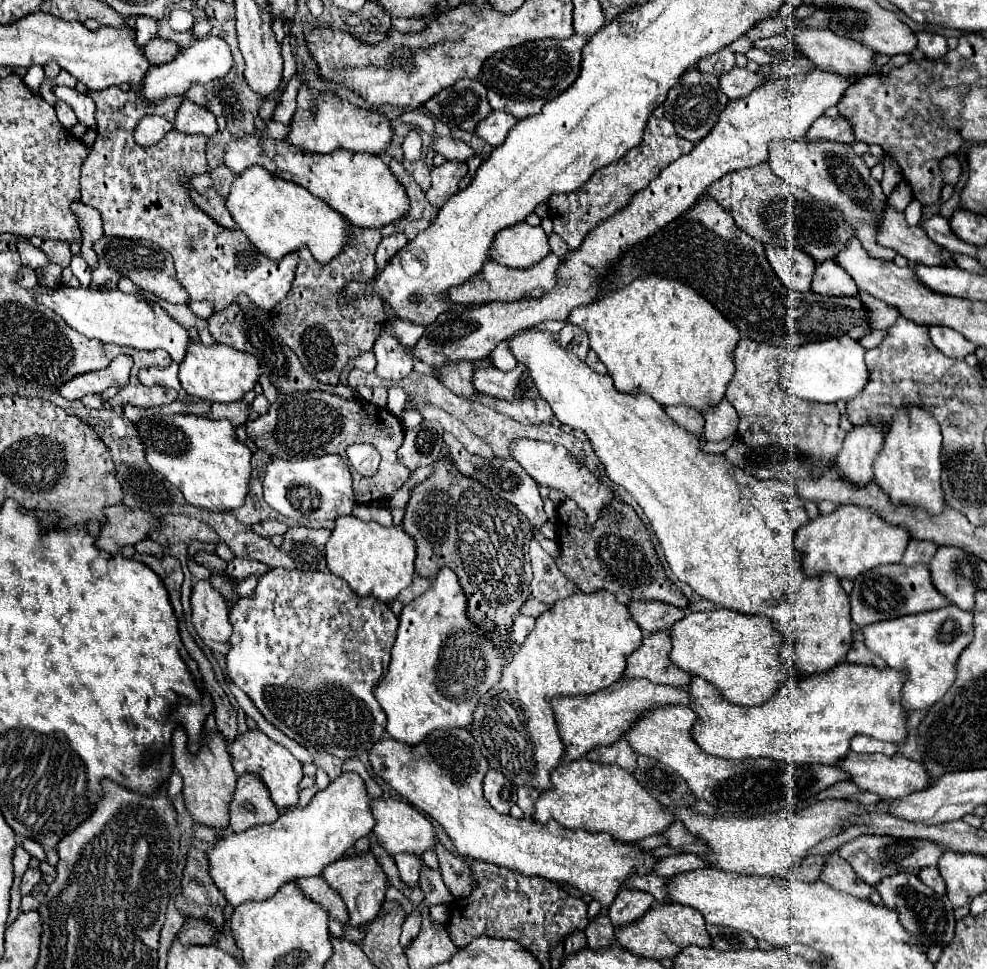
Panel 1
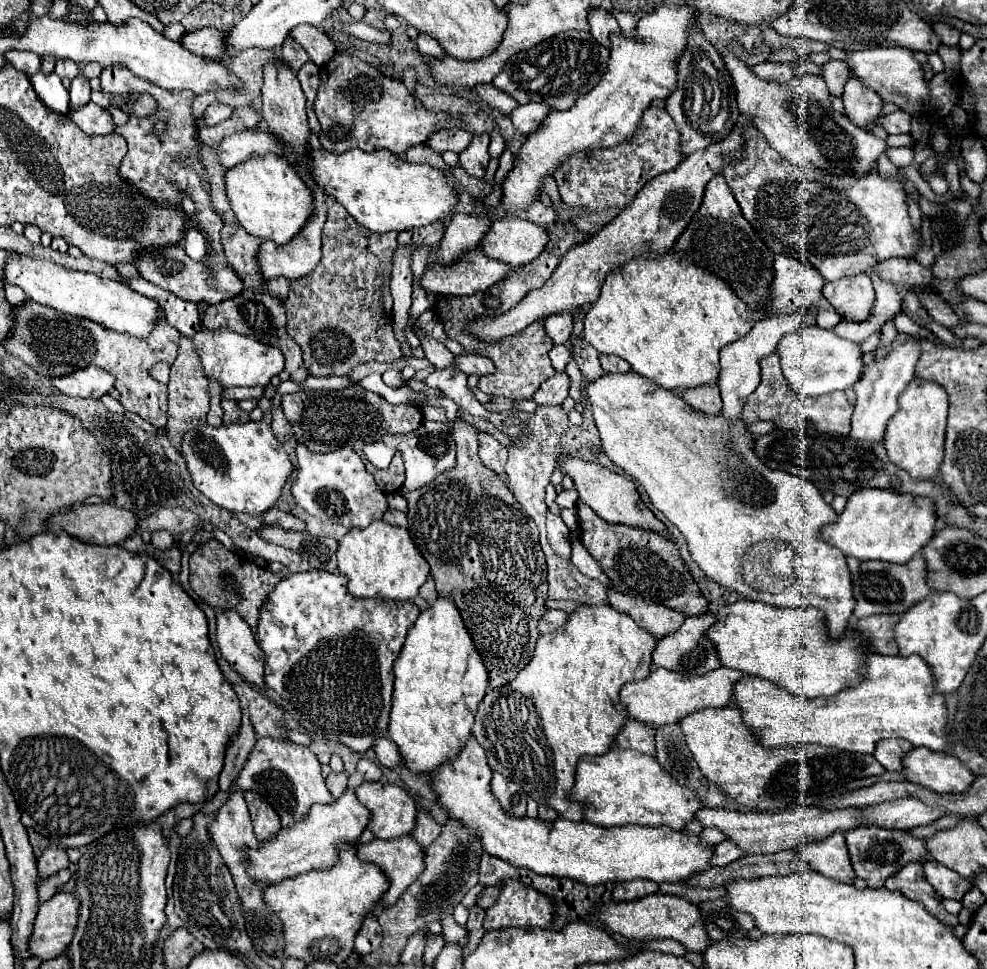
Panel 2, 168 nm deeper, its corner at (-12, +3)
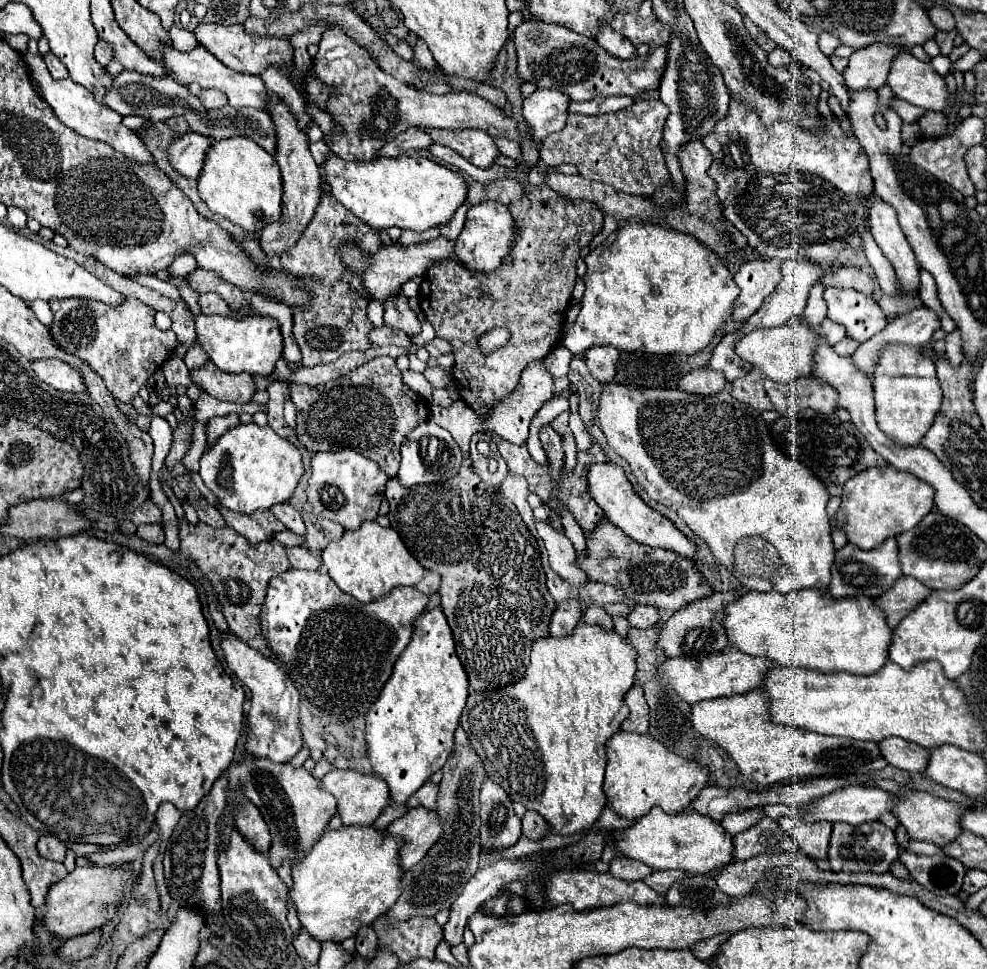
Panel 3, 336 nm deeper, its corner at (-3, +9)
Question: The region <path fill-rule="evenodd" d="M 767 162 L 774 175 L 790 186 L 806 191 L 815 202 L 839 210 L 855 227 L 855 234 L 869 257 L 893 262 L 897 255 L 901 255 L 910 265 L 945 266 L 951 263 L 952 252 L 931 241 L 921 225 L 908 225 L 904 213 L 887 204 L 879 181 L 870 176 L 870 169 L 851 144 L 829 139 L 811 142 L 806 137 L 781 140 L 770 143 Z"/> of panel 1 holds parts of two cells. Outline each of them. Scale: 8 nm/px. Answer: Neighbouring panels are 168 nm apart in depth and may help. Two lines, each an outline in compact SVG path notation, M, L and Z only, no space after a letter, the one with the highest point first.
M806 137L781 140L770 143L767 162L774 175L787 181L790 186L806 191L815 202L823 202L839 210L843 218L855 227L855 234L869 257L893 262L897 253L877 242L877 222L885 211L887 197L879 181L870 176L870 169L862 156L854 152L851 144L831 142L829 139L811 142Z
M886 204L882 218L877 222L877 242L905 257L910 265L949 265L952 252L931 241L921 225L911 227L904 213Z

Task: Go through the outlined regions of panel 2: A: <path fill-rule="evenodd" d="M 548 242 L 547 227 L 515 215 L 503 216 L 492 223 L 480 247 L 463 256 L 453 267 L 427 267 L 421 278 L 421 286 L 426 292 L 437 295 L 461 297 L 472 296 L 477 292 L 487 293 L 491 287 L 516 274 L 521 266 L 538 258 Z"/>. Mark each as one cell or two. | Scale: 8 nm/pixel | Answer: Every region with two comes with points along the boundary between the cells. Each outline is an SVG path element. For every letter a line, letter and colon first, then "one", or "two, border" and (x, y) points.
A: two, border (480, 246), (490, 257), (512, 264), (518, 269)

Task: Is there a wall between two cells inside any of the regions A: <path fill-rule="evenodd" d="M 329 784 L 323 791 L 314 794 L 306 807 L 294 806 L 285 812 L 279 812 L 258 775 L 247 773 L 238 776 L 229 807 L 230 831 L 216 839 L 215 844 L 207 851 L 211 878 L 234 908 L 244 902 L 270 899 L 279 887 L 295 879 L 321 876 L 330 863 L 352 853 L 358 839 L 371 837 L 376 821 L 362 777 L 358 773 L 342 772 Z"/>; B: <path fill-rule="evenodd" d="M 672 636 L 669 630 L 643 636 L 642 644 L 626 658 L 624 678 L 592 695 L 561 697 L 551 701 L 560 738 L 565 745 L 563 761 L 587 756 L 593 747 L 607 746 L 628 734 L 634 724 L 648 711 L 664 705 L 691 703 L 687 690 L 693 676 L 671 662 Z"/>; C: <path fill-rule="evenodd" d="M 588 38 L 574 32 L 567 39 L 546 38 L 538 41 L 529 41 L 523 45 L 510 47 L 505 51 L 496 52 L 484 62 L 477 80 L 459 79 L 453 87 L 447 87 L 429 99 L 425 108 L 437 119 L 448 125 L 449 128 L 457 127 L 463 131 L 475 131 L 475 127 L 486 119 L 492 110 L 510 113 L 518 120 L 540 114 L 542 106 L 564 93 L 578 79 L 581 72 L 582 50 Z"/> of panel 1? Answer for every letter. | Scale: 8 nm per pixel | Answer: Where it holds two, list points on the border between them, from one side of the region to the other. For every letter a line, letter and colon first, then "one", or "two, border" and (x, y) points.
A: two, border (281, 812), (272, 822), (257, 824), (242, 832), (230, 831)
B: two, border (624, 677), (644, 677), (651, 682), (663, 685), (684, 686), (686, 688)
C: two, border (476, 80), (484, 87), (489, 105), (493, 109)

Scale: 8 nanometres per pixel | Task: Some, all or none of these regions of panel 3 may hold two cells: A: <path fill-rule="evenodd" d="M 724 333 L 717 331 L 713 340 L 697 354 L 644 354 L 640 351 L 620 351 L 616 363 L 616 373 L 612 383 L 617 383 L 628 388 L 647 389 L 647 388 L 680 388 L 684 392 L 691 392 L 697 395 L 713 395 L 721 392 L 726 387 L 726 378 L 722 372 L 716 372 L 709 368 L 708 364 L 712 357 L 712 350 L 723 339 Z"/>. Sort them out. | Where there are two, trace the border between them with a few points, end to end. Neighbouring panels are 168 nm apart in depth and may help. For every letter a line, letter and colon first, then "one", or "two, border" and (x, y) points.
A: two, border (707, 365), (689, 371), (677, 383), (678, 386)

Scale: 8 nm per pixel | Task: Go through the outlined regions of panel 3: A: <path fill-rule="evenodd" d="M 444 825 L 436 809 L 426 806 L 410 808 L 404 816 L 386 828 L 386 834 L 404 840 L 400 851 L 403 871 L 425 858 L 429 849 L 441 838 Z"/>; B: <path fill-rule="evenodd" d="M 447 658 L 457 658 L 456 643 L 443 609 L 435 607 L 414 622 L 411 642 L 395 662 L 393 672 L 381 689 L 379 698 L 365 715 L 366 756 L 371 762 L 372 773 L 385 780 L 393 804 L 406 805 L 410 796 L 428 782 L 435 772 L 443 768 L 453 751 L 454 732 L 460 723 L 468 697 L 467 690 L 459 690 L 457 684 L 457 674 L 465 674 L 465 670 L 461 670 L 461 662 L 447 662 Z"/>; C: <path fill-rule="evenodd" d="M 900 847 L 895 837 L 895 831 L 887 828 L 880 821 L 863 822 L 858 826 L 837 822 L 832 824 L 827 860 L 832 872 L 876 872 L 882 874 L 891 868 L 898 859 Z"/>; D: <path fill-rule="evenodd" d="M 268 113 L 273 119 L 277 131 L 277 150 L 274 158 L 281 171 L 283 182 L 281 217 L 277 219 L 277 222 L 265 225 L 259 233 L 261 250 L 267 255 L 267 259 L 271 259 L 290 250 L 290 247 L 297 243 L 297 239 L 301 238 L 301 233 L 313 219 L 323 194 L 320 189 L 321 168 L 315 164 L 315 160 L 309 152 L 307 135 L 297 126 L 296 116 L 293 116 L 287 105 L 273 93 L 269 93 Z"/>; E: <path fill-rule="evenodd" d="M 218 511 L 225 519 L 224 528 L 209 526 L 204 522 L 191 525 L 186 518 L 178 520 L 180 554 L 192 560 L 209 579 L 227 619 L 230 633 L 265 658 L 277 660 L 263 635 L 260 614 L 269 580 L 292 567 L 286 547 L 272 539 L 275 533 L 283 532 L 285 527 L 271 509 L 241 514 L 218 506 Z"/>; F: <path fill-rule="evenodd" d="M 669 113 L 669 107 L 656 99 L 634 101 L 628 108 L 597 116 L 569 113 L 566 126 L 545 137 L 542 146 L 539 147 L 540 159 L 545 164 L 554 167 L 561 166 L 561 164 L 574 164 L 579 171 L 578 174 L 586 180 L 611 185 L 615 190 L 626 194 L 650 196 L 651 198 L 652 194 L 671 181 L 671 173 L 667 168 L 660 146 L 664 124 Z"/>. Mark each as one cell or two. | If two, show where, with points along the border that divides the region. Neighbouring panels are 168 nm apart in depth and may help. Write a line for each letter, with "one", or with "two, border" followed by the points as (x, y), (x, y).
A: one
B: one
C: one
D: one
E: two, border (226, 527), (230, 527), (240, 533), (251, 543), (271, 539)
F: one

